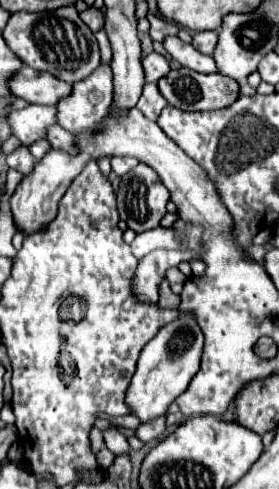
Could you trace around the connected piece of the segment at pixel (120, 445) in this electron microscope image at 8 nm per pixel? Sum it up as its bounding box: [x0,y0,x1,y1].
[103,429,131,455]

